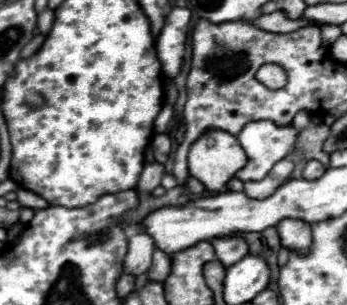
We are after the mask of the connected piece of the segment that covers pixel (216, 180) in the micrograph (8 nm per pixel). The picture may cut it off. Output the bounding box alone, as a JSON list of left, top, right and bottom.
[189,130,247,192]

